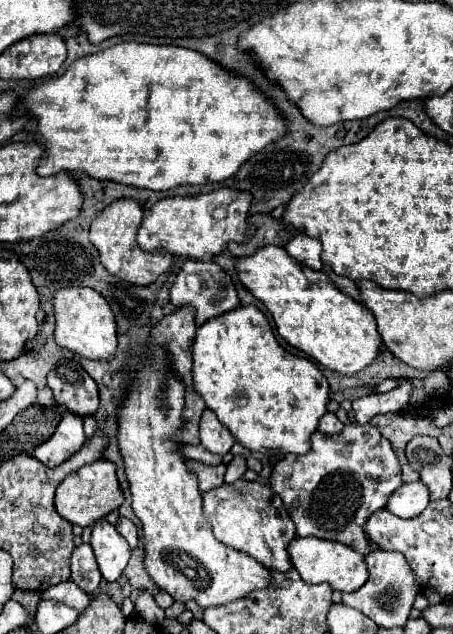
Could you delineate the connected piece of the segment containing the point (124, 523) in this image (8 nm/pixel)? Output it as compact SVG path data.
M119 518L119 522L117 522L115 526L117 526L119 534L129 542L131 548L135 548L135 546L139 544L139 532L137 532L137 526L135 526L131 520L127 520L127 518Z

